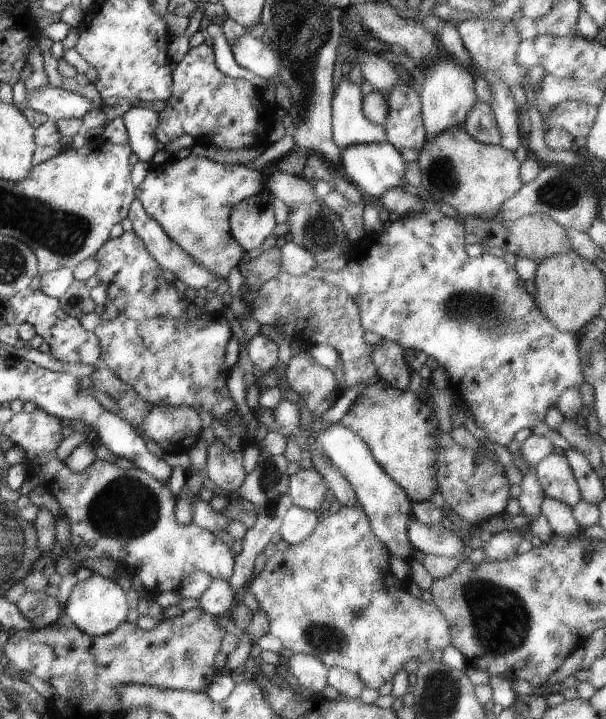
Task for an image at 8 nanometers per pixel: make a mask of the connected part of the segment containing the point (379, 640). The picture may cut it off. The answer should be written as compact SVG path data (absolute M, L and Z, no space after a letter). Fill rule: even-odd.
M359 504L356 506L335 505L333 512L328 515L320 516L320 524L316 526L315 532L306 541L296 545L289 545L284 552L277 551L276 554L270 556L264 564L264 570L259 576L253 577L250 584L246 586L246 590L252 592L260 605L260 609L266 612L269 621L269 632L273 636L280 639L283 648L291 650L293 653L303 653L317 657L326 667L337 667L348 670L356 674L366 687L379 690L386 680L392 680L392 676L404 668L406 662L410 662L416 656L424 656L424 652L433 653L437 649L446 649L452 644L451 627L446 616L439 610L435 604L416 600L414 596L410 596L402 581L396 580L388 568L390 564L390 552L386 544L382 543L375 532L371 530L371 520L364 513Z

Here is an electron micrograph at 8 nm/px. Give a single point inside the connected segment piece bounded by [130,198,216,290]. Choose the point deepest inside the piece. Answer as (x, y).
(173, 259)

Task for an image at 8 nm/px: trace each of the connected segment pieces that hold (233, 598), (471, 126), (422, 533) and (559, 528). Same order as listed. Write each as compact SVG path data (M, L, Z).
M213 579L198 600L202 610L218 618L228 616L240 598L228 581Z
M476 102L474 109L468 114L464 128L477 142L488 145L500 145L502 142L500 128L491 106L486 102Z
M412 516L409 533L410 542L414 544L416 551L463 560L464 548L467 546L455 530L450 531L442 525L426 526Z
M545 497L542 500L541 512L550 523L553 535L564 536L564 538L577 538L582 535L572 507L568 504Z

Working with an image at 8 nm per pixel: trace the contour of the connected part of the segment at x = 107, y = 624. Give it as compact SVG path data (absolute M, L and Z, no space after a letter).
M92 574L83 582L78 581L68 596L68 600L63 604L63 615L70 618L84 634L94 637L103 636L119 629L126 620L126 612L128 612L126 592L116 584L116 581L96 576L96 574Z

